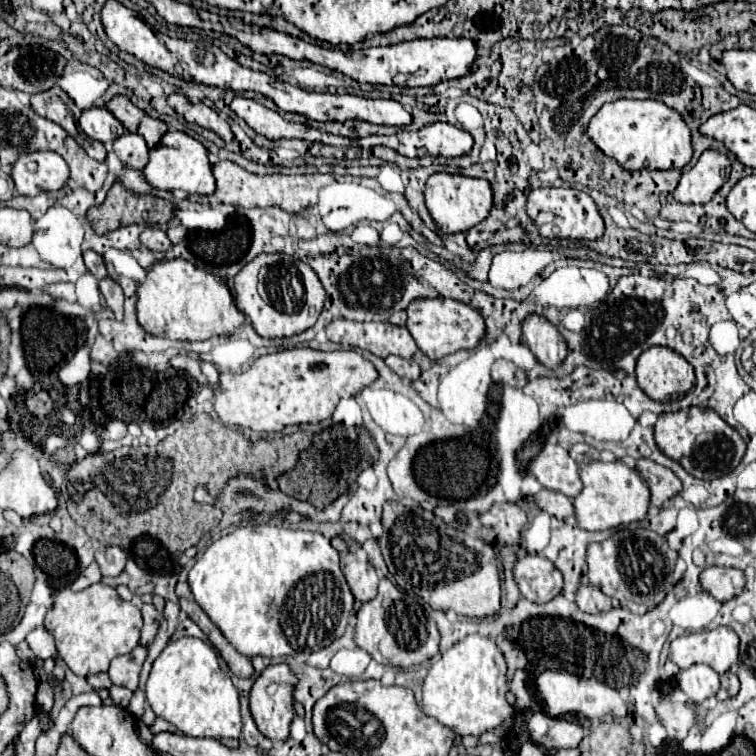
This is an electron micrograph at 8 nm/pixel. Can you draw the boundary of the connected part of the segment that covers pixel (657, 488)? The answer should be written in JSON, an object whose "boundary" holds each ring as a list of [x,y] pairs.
{"boundary":[[[641,458],[637,462],[637,470],[641,472],[643,480],[651,490],[651,506],[661,508],[663,502],[681,492],[681,480],[669,468]]]}

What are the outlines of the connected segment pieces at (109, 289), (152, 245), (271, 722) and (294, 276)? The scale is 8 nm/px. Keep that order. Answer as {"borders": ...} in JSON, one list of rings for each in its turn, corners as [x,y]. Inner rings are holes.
{"borders":[[[[107,276],[99,282],[99,288],[101,288],[101,294],[105,296],[107,306],[113,312],[113,316],[117,320],[121,320],[123,318],[123,290],[121,290],[119,282],[113,280],[111,276]]],[[[147,226],[141,234],[141,246],[147,250],[153,250],[153,252],[155,250],[165,252],[171,248],[171,240],[167,238],[167,234],[163,230],[159,230],[155,226]]],[[[273,664],[273,666],[267,666],[259,678],[255,680],[253,688],[251,688],[251,694],[249,694],[249,708],[251,708],[251,714],[253,714],[253,720],[259,728],[259,732],[263,736],[267,736],[269,740],[287,740],[289,738],[289,724],[295,716],[295,700],[293,700],[293,694],[295,694],[295,674],[293,670],[289,668],[289,664]]],[[[261,254],[255,260],[251,260],[247,266],[243,266],[235,276],[233,296],[235,296],[237,308],[251,320],[255,332],[261,338],[283,338],[283,336],[293,336],[311,328],[317,322],[317,316],[321,314],[321,308],[325,302],[325,290],[317,274],[299,258],[287,256],[287,254]],[[269,264],[285,264],[285,276],[287,276],[287,280],[281,278],[281,290],[277,290],[273,304],[265,302],[257,292],[257,272],[259,268]]]]}

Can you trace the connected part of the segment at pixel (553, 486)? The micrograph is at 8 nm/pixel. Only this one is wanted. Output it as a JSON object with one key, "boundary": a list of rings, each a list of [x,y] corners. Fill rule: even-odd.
{"boundary":[[[547,442],[543,450],[531,460],[529,470],[541,482],[542,490],[555,490],[569,498],[575,498],[583,490],[577,462],[559,444]]]}

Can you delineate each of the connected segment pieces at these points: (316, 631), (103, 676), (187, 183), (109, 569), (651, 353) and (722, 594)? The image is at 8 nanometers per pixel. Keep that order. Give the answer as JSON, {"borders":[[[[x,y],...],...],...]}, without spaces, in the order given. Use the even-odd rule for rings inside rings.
{"borders":[[[[259,524],[253,528],[239,526],[213,542],[191,568],[189,586],[197,604],[243,656],[273,658],[299,652],[309,654],[329,646],[335,638],[343,636],[355,602],[345,576],[339,570],[339,552],[325,536],[271,524]]],[[[99,672],[99,674],[93,674],[87,678],[87,682],[99,690],[99,688],[111,688],[111,680],[109,680],[109,674],[107,672]]],[[[179,130],[167,132],[149,152],[149,164],[143,168],[143,174],[151,186],[161,190],[185,190],[189,194],[211,194],[215,190],[215,178],[211,174],[205,146]]],[[[105,546],[95,554],[95,560],[97,560],[103,576],[119,576],[125,568],[127,554],[117,546]]],[[[651,346],[637,358],[637,384],[653,400],[673,400],[695,386],[693,366],[667,346]]],[[[705,568],[699,576],[703,590],[707,590],[719,602],[727,602],[741,594],[745,586],[745,574],[737,568]]]]}

